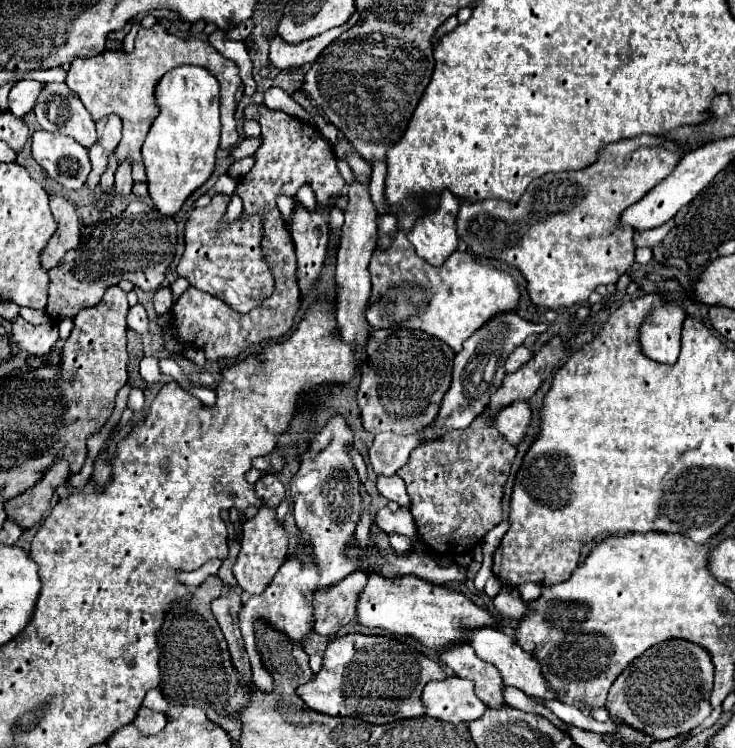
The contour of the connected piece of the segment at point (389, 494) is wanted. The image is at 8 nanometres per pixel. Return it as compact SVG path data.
M398 475L378 477L378 491L380 491L386 499L398 503L400 507L404 507L404 509L410 507L410 497L408 497L406 485L404 485L404 481L402 481Z

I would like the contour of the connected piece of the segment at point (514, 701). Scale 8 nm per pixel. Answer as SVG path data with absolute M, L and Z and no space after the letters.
M502 687L502 695L504 695L504 699L506 699L506 703L508 705L512 705L512 707L516 707L516 709L522 709L522 711L534 711L534 713L540 713L540 715L546 715L546 717L550 717L552 719L552 723L554 725L558 725L560 729L566 729L564 727L564 723L552 713L552 711L548 711L544 705L540 705L540 703L534 703L534 701L530 701L522 691L518 691L518 689L510 689L510 687Z

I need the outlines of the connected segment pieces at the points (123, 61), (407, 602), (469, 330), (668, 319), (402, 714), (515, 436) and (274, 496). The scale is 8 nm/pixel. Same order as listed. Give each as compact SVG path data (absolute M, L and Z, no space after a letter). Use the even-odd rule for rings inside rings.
M160 25L154 29L140 27L134 49L132 51L102 51L88 59L74 59L68 75L66 85L76 91L84 103L84 107L90 111L94 121L100 121L106 115L116 113L122 119L122 141L116 147L116 161L128 161L132 165L132 179L134 181L146 181L146 169L140 157L140 147L144 143L144 137L150 129L150 123L156 117L154 107L154 87L156 81L170 71L176 65L200 65L208 71L212 71L220 81L220 113L222 113L222 149L232 149L238 143L238 131L236 131L236 91L240 87L240 75L234 61L226 59L222 53L218 53L210 43L198 41L198 39L178 39L176 35L166 33Z
M358 547L348 549L346 555L354 557L358 563L358 571L366 573L368 577L368 583L360 591L356 605L356 621L364 627L380 627L390 633L410 635L424 647L440 651L464 641L464 633L460 633L460 627L476 629L476 625L496 625L496 621L482 607L474 605L462 593L456 593L442 585L434 585L416 575L384 577L374 569L364 569L362 559L358 557Z
M392 213L378 215L378 239L384 241L376 247L368 265L372 279L372 295L366 309L366 321L374 329L418 329L444 341L454 353L462 343L480 329L492 315L500 311L514 311L520 291L510 275L490 265L474 261L470 253L454 251L444 265L434 267L418 257L406 233L398 229L398 219ZM394 241L402 241L402 247Z
M664 305L642 325L640 341L644 355L662 363L676 363L680 353L680 329L686 311L682 305Z
M346 633L328 643L320 673L300 685L298 695L310 709L324 715L354 717L366 723L392 723L424 715L424 707L420 705L424 685L444 677L448 675L436 661L430 661L398 639Z
M514 401L508 407L502 407L496 417L490 417L494 429L512 445L518 445L526 433L530 421L530 407L524 401Z
M266 475L262 481L256 481L254 489L256 489L256 497L260 501L264 497L266 501L272 501L274 505L278 505L285 498L285 487L274 475Z

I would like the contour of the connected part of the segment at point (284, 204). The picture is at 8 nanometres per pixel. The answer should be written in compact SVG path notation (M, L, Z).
M278 197L278 205L280 205L280 211L282 211L282 217L290 225L292 223L292 217L296 213L296 201L292 197Z

